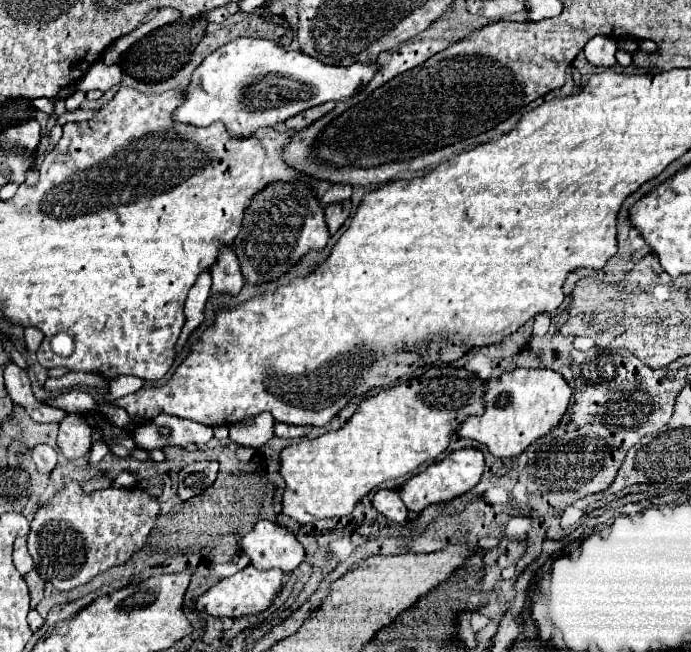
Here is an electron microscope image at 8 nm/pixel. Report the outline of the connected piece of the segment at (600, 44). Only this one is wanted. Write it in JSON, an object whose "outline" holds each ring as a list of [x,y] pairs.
{"outline":[[[595,35],[591,41],[587,41],[583,49],[587,61],[595,67],[605,67],[611,69],[617,65],[615,53],[617,53],[617,41],[605,35]]]}

